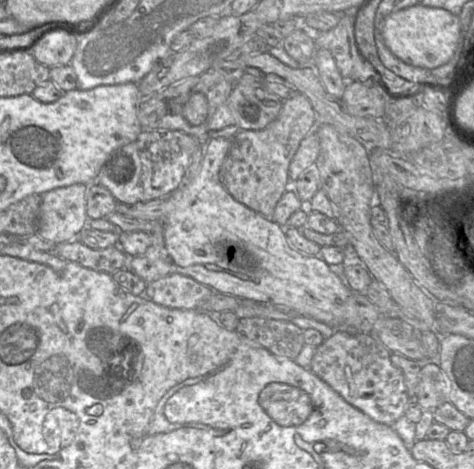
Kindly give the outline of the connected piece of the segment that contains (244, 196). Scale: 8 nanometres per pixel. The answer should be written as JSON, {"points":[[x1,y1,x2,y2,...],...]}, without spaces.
{"points":[[301,93,284,100,278,117,261,130,239,130,231,138,231,146,224,159,219,178,227,191,240,203,259,214,272,218,274,209,286,190,291,190,289,165,301,141,310,133,315,132,316,113,310,101]]}

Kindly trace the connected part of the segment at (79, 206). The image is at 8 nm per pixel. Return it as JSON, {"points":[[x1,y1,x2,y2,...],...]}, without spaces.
{"points":[[85,184,58,187,42,196,37,235,55,244,76,239,87,227]]}

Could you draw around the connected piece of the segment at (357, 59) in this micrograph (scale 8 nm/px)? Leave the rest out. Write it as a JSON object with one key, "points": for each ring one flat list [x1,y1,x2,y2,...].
{"points":[[345,12,345,15,334,28,329,31,321,32,314,42,316,49,323,48,331,52,340,73,346,81,358,81,363,83,364,85,381,85,385,91,385,87,382,85,382,79,380,78,380,75,371,65,371,63,362,56,357,47,355,40,355,12]]}

